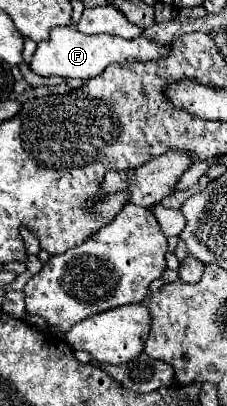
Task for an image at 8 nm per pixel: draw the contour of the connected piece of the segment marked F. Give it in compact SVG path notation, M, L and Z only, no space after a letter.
M74 25L56 27L50 33L50 39L40 41L36 53L32 55L30 69L40 77L80 77L92 79L100 75L110 63L124 63L124 61L144 61L144 59L158 59L168 49L164 45L156 45L144 37L136 37L132 41L122 39L118 35L84 35Z

